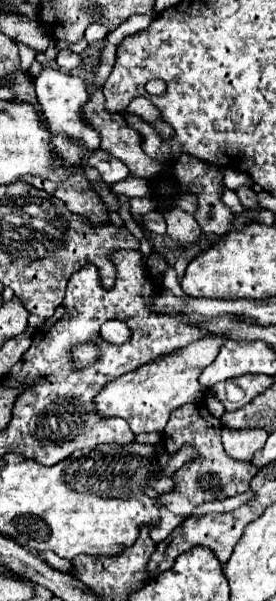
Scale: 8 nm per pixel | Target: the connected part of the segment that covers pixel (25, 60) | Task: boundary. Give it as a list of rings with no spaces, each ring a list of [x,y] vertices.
[[[18,43],[18,49],[20,49],[20,69],[22,69],[22,73],[26,73],[30,69],[30,65],[32,65],[34,57],[36,57],[36,51],[32,51],[24,43]]]

